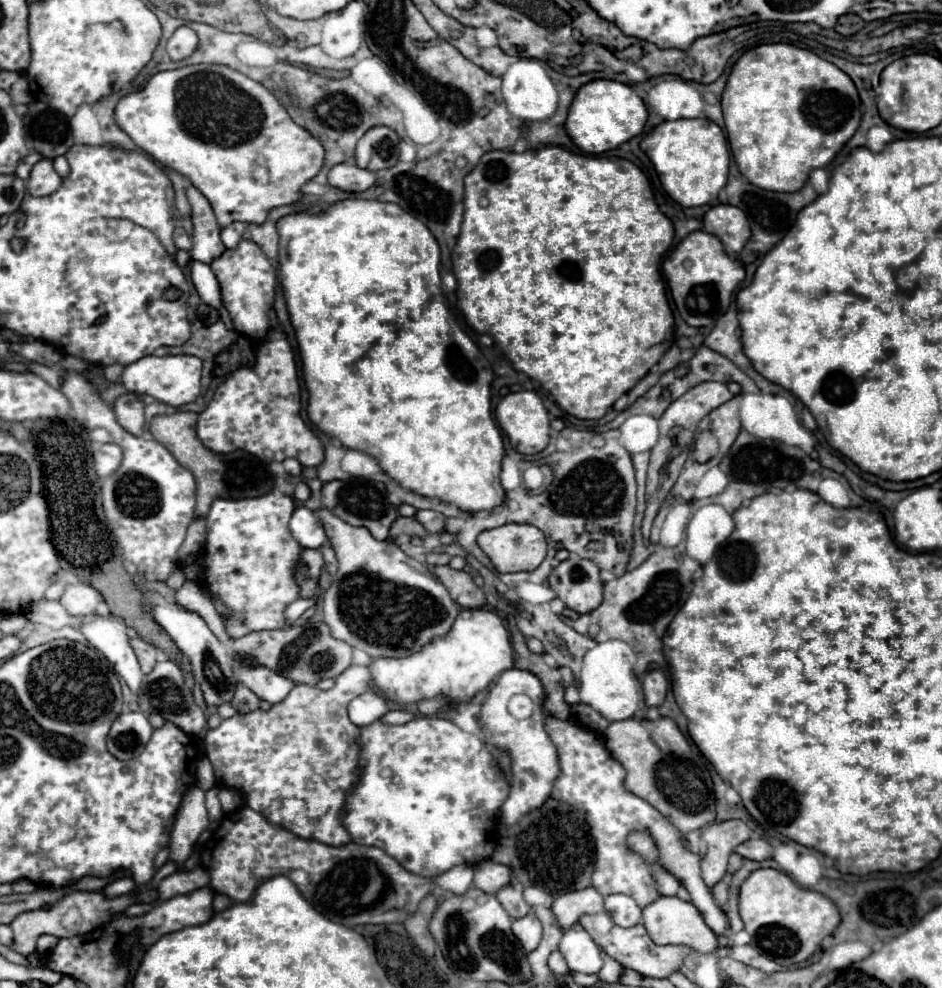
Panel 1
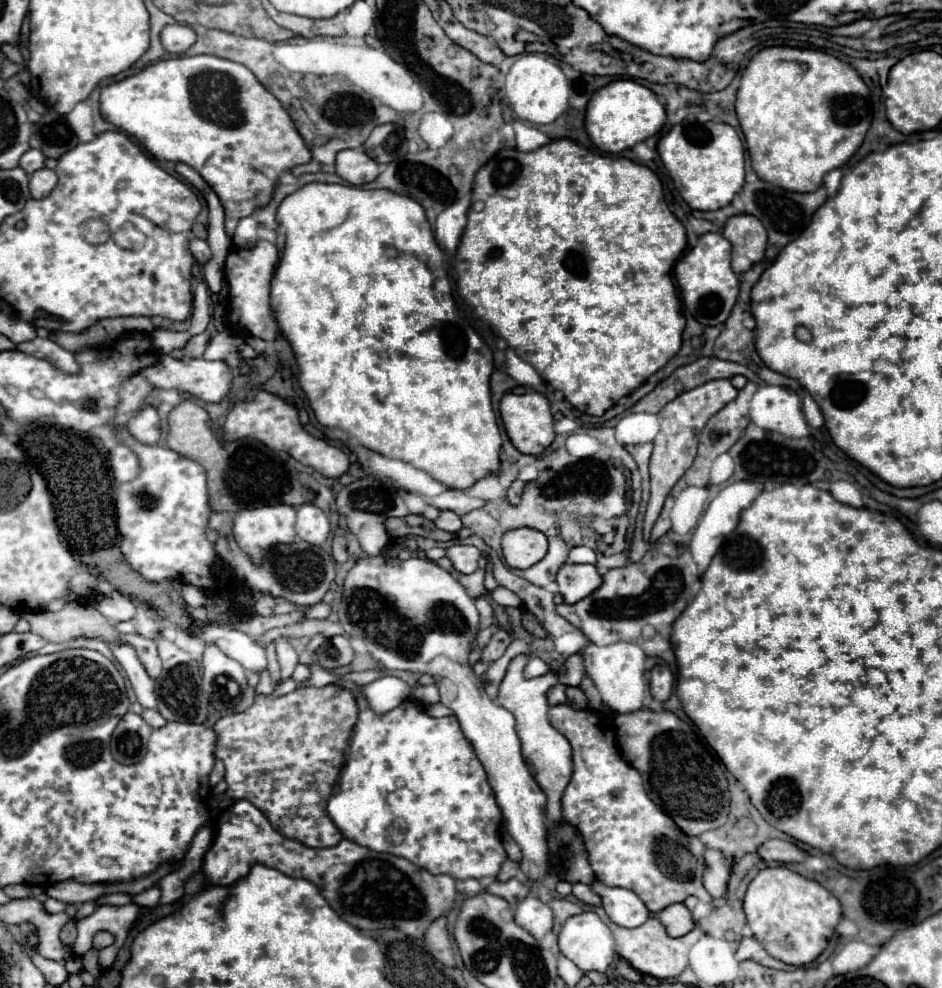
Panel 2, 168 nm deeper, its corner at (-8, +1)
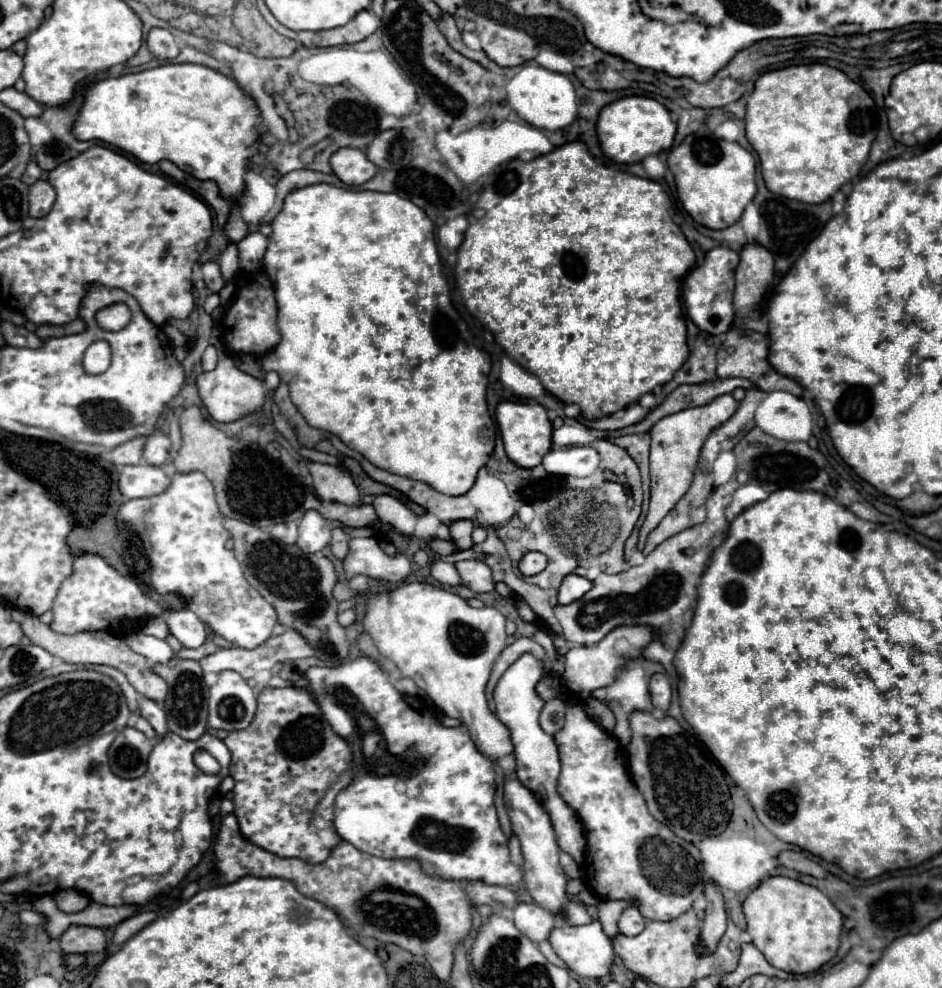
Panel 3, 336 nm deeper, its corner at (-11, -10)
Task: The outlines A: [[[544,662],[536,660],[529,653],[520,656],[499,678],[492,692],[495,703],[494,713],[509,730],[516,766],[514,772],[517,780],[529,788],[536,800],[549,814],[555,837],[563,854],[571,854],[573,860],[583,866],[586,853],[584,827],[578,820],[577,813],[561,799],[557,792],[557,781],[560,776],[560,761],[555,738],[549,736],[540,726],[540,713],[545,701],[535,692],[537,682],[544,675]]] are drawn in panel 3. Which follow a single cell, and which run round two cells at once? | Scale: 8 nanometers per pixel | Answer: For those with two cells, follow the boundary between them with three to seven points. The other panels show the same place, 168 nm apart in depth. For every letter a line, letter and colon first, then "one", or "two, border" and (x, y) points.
A: one

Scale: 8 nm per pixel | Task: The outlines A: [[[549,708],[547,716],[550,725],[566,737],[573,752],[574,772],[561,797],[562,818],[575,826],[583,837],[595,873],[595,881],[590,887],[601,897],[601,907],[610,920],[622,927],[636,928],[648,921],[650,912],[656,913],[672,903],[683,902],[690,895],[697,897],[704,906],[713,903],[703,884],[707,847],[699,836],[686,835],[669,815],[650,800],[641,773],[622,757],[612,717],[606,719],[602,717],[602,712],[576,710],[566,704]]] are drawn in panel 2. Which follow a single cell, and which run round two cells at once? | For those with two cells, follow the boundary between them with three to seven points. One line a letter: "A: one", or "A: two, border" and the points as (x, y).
A: two, border (595, 880), (606, 886), (629, 888), (650, 911)

